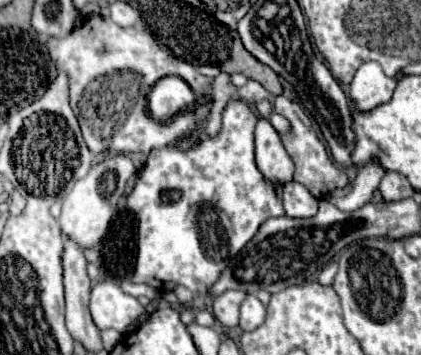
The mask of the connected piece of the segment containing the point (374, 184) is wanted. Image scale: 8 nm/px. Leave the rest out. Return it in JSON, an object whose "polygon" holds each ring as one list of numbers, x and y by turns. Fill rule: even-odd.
{"polygon":[[370,161,358,169,358,175,352,183,338,191,332,191,328,195,328,201,334,203,340,211,356,211,372,199,372,193,378,189,382,177,384,169,378,163]]}

